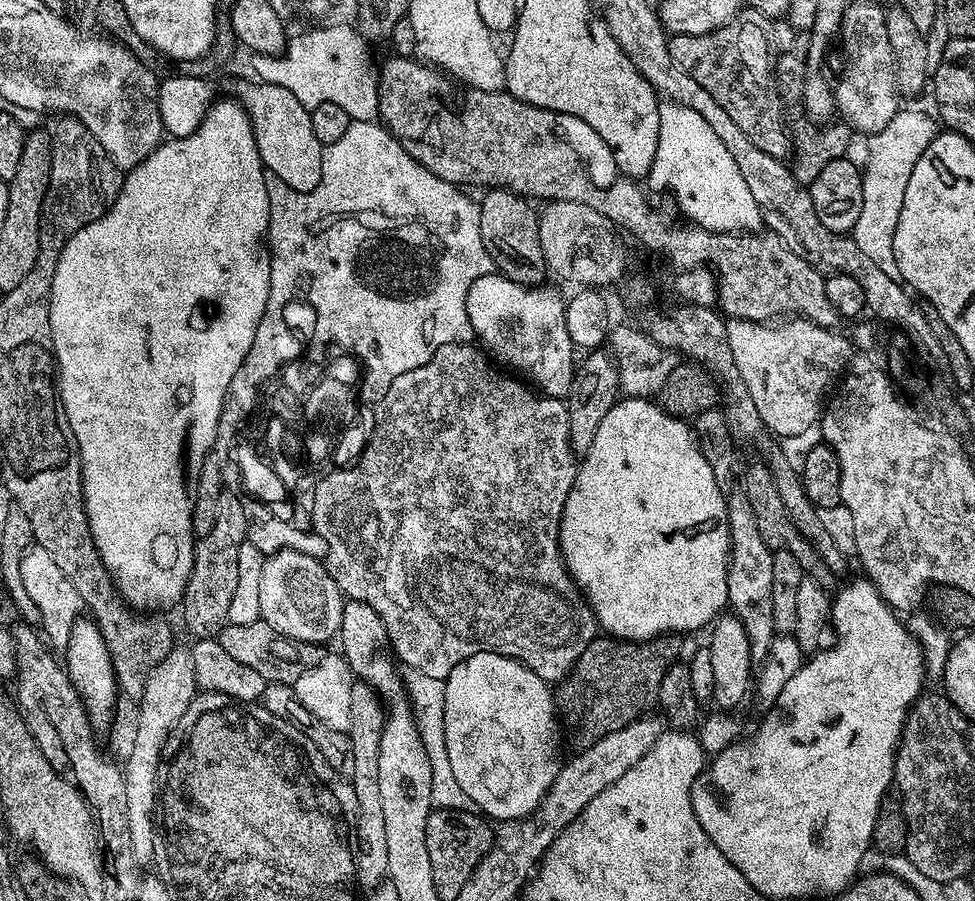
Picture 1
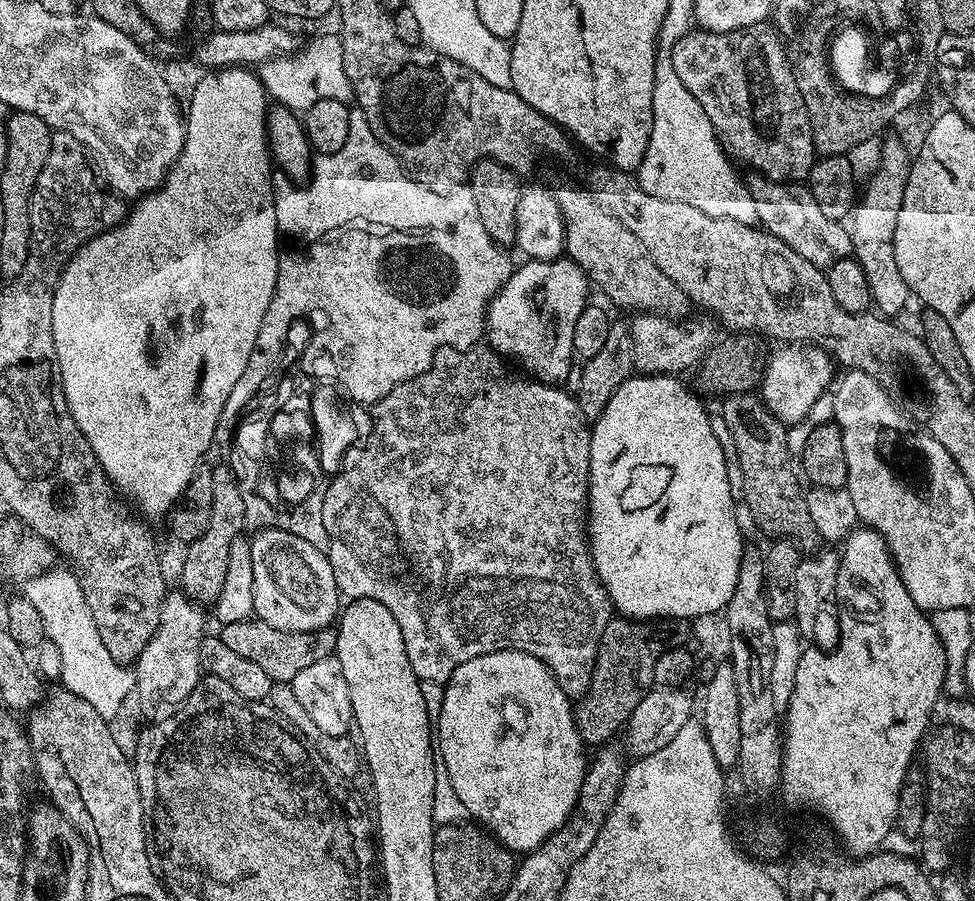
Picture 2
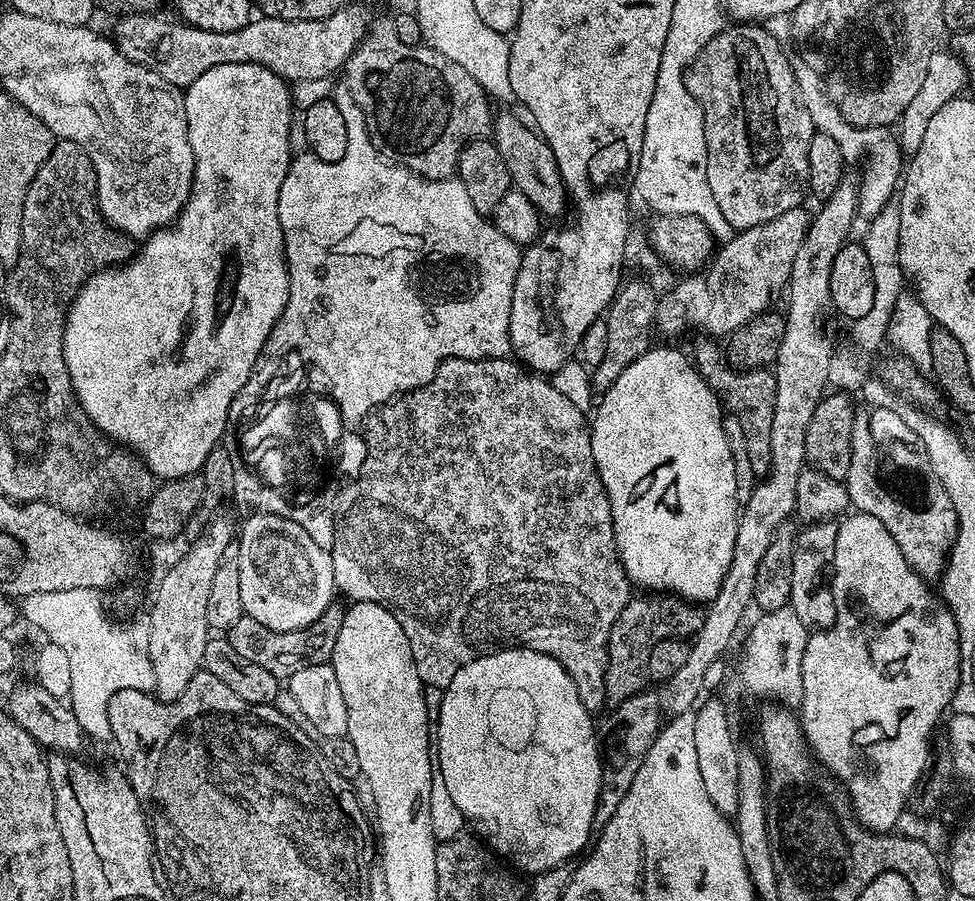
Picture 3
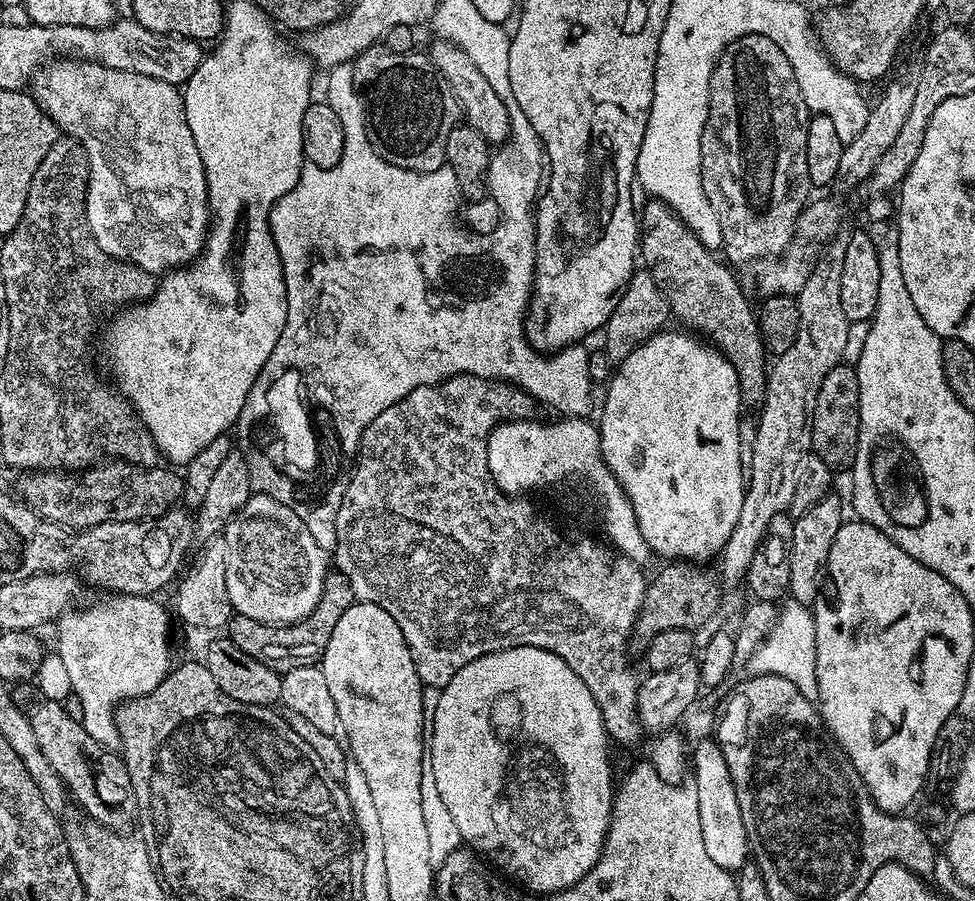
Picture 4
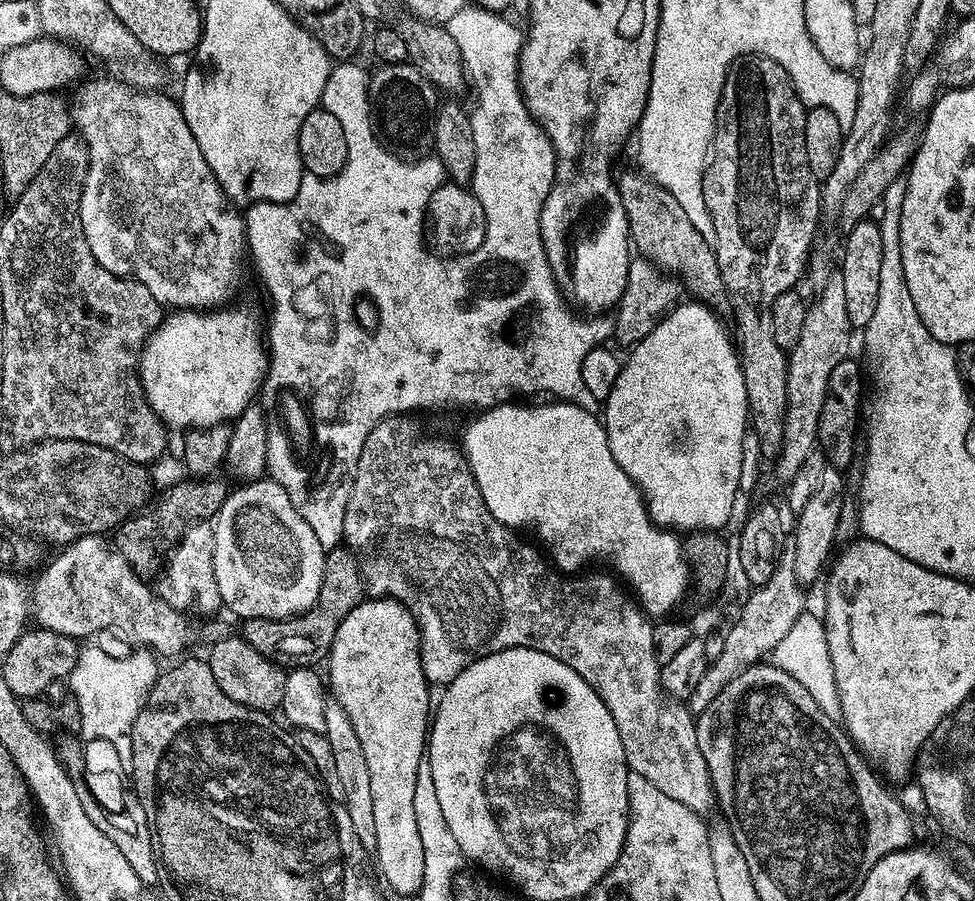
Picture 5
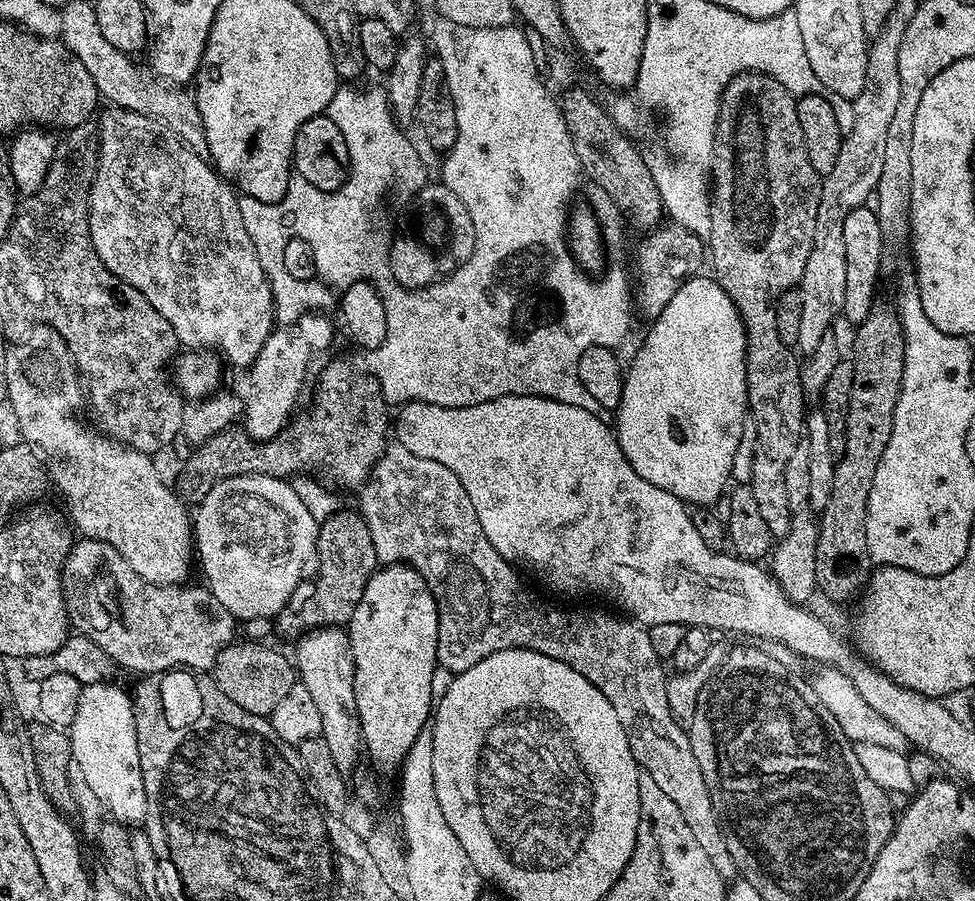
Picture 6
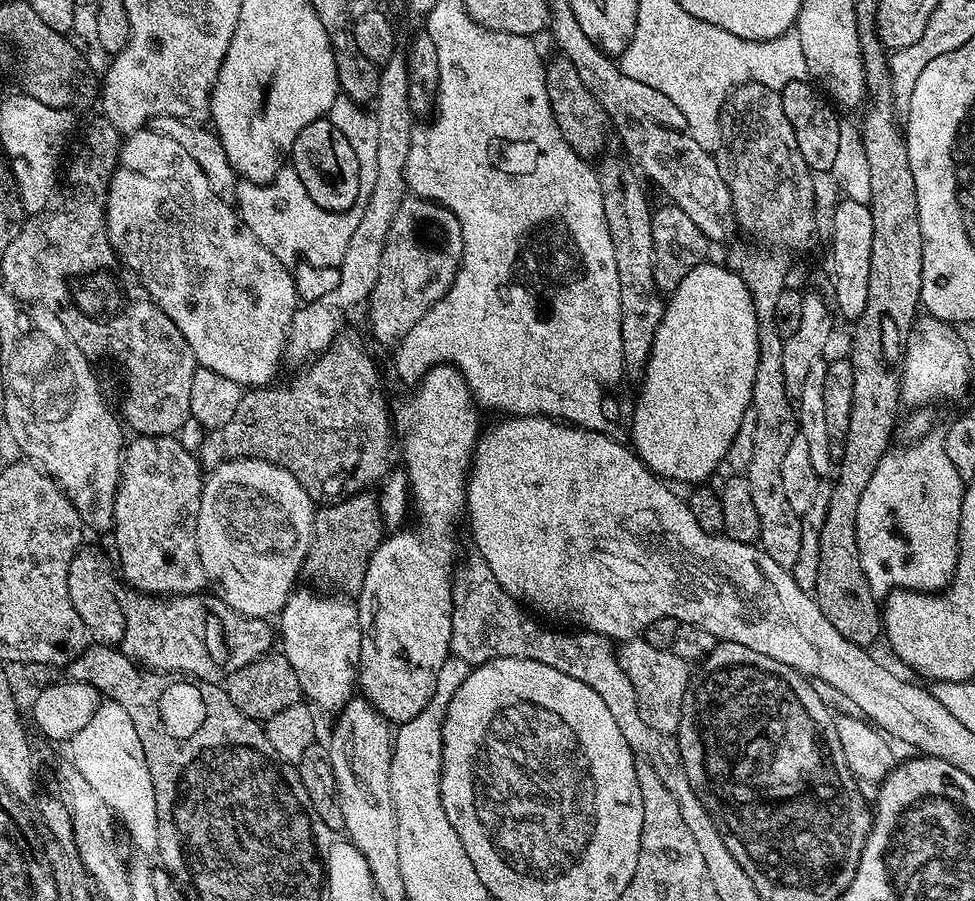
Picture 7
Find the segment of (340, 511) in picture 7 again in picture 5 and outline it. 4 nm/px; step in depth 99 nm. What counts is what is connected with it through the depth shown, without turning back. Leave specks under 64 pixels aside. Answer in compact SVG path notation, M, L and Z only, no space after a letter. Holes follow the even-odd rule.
M347 546L329 548L324 557L322 586L318 590L314 606L307 608L301 615L289 616L287 620L270 618L244 620L242 639L278 665L292 668L319 665L319 660L321 663L328 659L328 651L332 649L334 634L338 634L338 626L342 626L342 618L346 618L350 610L358 607L365 596L364 573L360 571L360 561L356 553Z

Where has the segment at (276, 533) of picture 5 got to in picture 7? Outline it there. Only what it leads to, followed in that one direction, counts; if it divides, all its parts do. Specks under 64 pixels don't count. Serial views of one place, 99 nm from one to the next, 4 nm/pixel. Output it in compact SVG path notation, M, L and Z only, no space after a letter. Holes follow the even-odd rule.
M228 460L211 469L200 495L196 537L202 566L220 599L247 616L272 618L281 612L308 557L316 514L298 478L270 462Z

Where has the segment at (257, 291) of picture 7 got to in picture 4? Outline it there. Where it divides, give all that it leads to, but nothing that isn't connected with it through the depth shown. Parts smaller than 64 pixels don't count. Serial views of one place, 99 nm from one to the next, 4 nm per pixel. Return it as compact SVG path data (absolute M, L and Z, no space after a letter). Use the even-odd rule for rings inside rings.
M64 58L59 62L45 64L30 81L30 94L36 99L36 105L56 123L57 128L65 136L77 140L88 155L88 197L86 198L86 218L92 231L92 237L102 246L107 256L115 260L123 260L133 264L149 274L167 273L169 270L185 267L192 263L204 251L204 241L208 239L210 213L208 211L208 183L206 170L202 166L202 154L198 154L198 146L194 142L194 134L190 134L190 122L186 122L186 106L183 91L177 85L167 84L158 78L146 78L146 74L134 74L126 70L114 70L110 66L95 64L93 60Z

